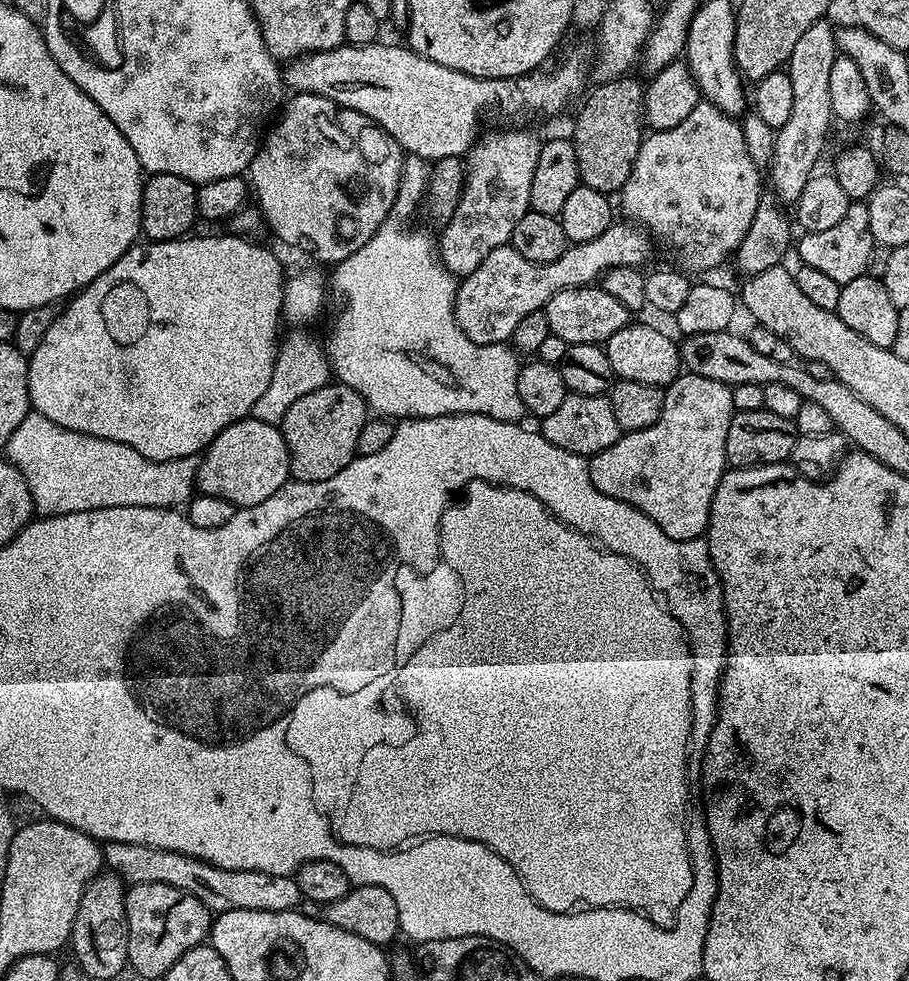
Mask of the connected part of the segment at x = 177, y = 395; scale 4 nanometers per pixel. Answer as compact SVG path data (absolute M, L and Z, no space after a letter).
M240 234L196 235L178 240L133 244L126 250L126 254L122 254L122 258L118 258L118 262L114 262L114 266L110 266L110 270L94 278L94 282L81 288L63 305L65 308L57 315L50 330L46 330L46 334L35 341L36 349L28 356L28 398L35 412L50 418L50 422L58 422L58 426L66 430L106 438L110 442L122 442L138 450L138 454L142 454L147 460L161 461L203 453L212 439L226 430L226 426L245 419L255 409L258 398L262 398L274 374L278 337L281 335L280 326L282 327L286 273L284 274L279 258L270 249L255 244L252 238L245 238Z

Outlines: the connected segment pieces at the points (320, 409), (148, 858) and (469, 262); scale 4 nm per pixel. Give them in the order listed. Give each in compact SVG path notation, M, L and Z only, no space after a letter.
M329 382L314 390L314 394L298 398L298 402L286 410L286 418L282 418L278 426L290 454L291 479L301 484L313 484L334 478L334 474L338 474L351 460L356 459L358 434L362 434L362 426L368 419L368 405L358 390L349 384Z
M107 842L103 845L104 863L115 875L129 885L169 884L178 890L194 894L213 913L230 910L262 910L263 912L290 912L301 907L302 897L295 875L262 874L258 870L222 870L213 864L202 862L193 856L178 854L174 850L158 850L154 846L138 846L130 842Z
M504 132L501 136L481 135L468 149L460 201L438 235L440 260L453 276L469 276L482 266L482 258L490 250L503 248L511 241L518 218L530 211L530 182L534 182L541 143L541 137L532 132Z

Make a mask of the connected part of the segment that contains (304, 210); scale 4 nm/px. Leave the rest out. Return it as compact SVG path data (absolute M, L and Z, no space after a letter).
M297 92L291 98L293 99L292 101L289 99L279 109L278 119L267 129L260 147L256 149L250 165L250 188L254 193L255 203L260 209L263 223L266 228L268 224L269 230L282 243L289 244L292 248L301 248L302 251L309 252L314 259L321 260L322 263L328 264L327 266L335 266L342 263L346 258L350 258L350 254L354 254L354 250L366 246L366 242L370 242L373 234L392 215L392 207L396 204L396 195L400 189L400 175L404 173L406 154L398 146L398 142L394 142L394 138L390 134L386 134L386 130L382 130L370 118L366 118L349 108L342 108L330 98L322 98L318 94L310 94L309 92Z

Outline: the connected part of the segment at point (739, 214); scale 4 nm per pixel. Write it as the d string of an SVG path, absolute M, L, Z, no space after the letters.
M702 102L698 106L694 106L694 110L690 110L690 114L686 118L682 118L682 122L678 122L678 126L670 126L670 130L662 130L661 132L649 131L641 139L638 158L634 158L634 168L630 170L630 178L626 178L623 188L620 189L618 199L620 199L620 204L624 207L625 214L628 215L625 217L629 221L635 222L639 227L651 233L657 241L660 239L666 247L676 251L676 256L680 259L681 264L679 267L685 273L708 272L711 268L718 267L727 256L729 259L735 253L736 247L742 242L742 238L746 238L746 230L750 230L750 222L754 222L755 210L758 207L762 191L760 176L762 176L761 169L756 168L754 162L750 162L750 153L746 151L746 141L742 138L740 120L718 110L718 106Z

